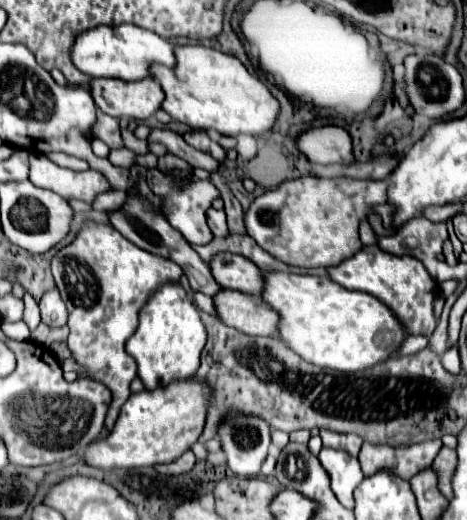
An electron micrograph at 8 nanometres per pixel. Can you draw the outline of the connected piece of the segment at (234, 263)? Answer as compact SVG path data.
M220 253L210 261L214 279L224 287L248 295L262 295L264 291L264 273L242 255Z

